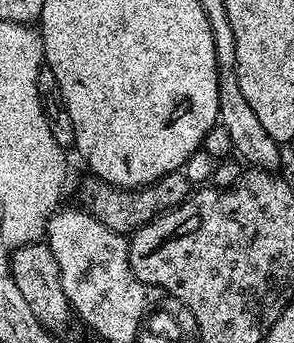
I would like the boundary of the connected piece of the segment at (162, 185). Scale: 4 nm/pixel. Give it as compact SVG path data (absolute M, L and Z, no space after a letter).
M184 170L171 172L158 178L153 184L143 184L140 188L115 188L97 176L85 175L85 180L80 184L80 196L84 199L83 211L91 214L98 222L102 222L102 226L127 237L142 226L146 226L146 222L167 212L173 212L192 195L194 185L188 181L186 173Z

